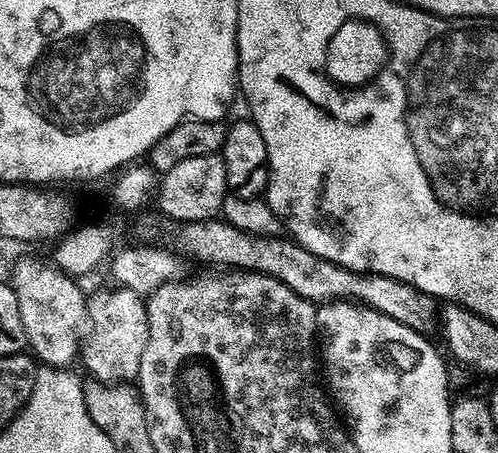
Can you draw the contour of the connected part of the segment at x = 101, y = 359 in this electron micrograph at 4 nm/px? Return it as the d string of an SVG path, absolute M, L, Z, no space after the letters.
M114 288L89 302L89 333L81 350L81 362L87 365L90 377L108 384L131 384L138 379L141 352L149 340L149 324L144 299L132 290Z

